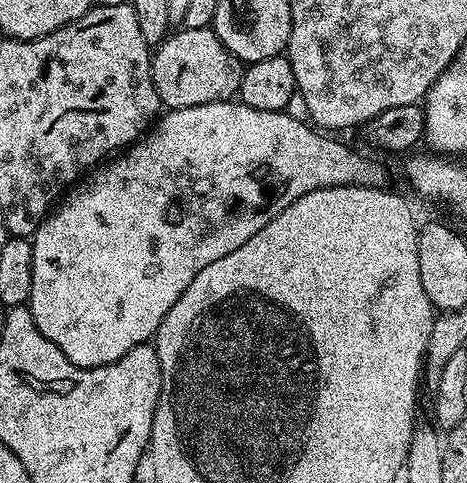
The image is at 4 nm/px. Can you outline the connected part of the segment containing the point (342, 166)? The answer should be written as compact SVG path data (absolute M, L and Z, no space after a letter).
M239 100L198 104L181 110L169 109L161 113L155 125L123 153L97 165L87 177L77 181L67 191L63 201L41 221L30 239L34 252L34 284L30 288L26 305L32 311L34 324L38 324L38 332L42 332L46 340L62 348L62 352L75 366L105 366L116 362L122 356L126 356L130 348L145 345L155 335L166 312L170 312L170 308L178 304L178 296L182 296L182 292L190 288L190 280L194 280L194 276L198 276L198 272L202 272L206 264L214 264L214 260L230 256L234 248L242 248L242 244L246 244L250 236L266 228L266 224L270 224L274 216L278 216L290 204L294 204L294 200L331 186L369 186L375 190L382 190L389 185L388 170L382 163L371 162L366 155L351 150L344 142L339 142L336 139L339 137L325 136L319 129L313 128L303 117L301 118L295 118L292 112L283 110L266 112L250 108Z

